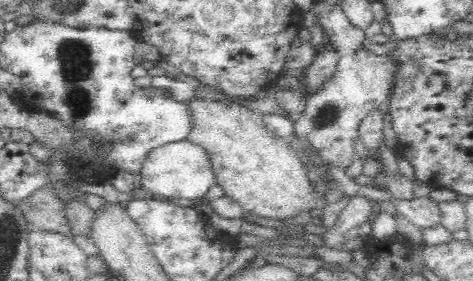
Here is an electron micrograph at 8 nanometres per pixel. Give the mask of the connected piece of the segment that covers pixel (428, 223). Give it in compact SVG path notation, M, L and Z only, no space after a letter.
M430 197L423 199L411 198L395 201L393 204L401 212L401 215L421 229L433 229L442 225L442 215L436 206L436 201Z

